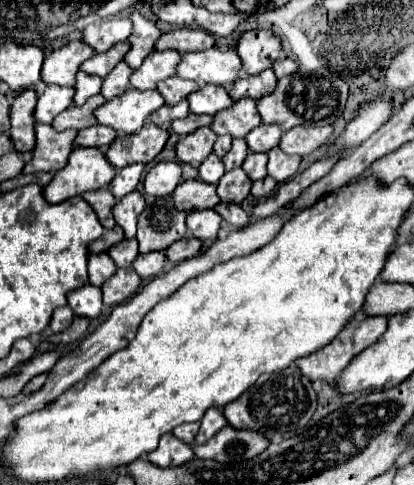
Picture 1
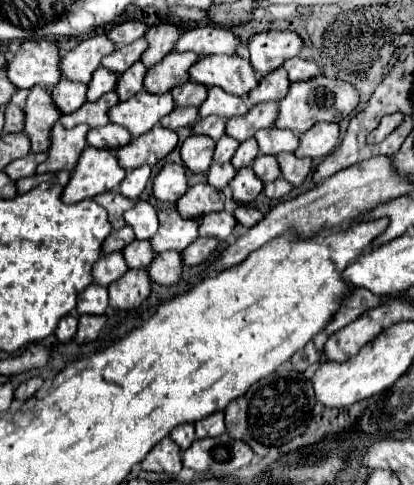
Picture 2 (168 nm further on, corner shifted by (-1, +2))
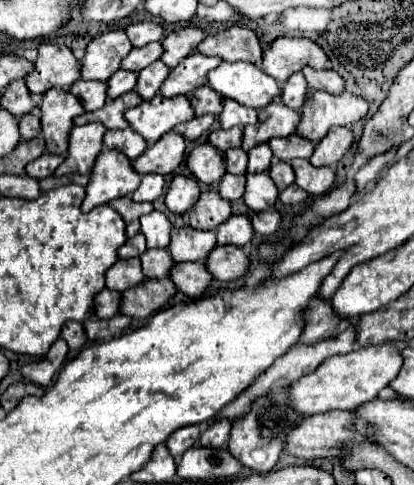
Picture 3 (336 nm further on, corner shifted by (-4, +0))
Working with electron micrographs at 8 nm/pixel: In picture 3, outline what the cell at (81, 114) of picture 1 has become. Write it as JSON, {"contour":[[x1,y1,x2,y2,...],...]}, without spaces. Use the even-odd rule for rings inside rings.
{"contour":[[126,92,124,96,118,96,116,100,108,100,100,110,94,112,84,112,74,118,74,124,90,124,90,122,100,122,106,128,128,128,128,122,124,120,124,110,140,104,140,96,136,92]]}

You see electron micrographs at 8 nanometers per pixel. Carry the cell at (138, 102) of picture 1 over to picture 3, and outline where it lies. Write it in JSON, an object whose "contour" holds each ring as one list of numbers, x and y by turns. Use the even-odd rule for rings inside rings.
{"contour":[[162,94,152,100,142,100,136,108,124,112,130,128,138,132,148,144,154,144,162,134,184,120,192,120,194,112,186,96,166,98]]}

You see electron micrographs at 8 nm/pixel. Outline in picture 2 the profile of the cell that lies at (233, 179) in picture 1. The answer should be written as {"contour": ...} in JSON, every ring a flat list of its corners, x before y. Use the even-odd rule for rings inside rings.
{"contour":[[245,168,245,170,237,172,237,176,229,184,229,188,233,192,235,202,249,204,263,192,263,182,255,176,255,172,251,168]]}

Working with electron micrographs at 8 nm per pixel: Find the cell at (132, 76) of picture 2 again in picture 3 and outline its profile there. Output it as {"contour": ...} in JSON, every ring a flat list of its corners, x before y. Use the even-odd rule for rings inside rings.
{"contour":[[160,60,152,62,152,64,146,66,144,70,140,70,134,92,138,92,144,100,156,96,158,90,160,90,160,84,166,80,168,72,170,72,170,68,168,68,166,64,162,64]]}

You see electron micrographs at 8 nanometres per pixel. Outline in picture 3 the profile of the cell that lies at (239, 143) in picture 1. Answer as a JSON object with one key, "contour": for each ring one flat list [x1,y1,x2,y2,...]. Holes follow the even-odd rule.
{"contour":[[258,144,248,152,248,174,256,174,256,172,266,172,272,164,272,150,268,148,268,144]]}

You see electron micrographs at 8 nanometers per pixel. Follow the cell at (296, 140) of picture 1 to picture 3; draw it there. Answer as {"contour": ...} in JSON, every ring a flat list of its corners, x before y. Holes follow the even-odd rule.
{"contour":[[330,128,330,132,314,146,310,162,314,166,336,166,338,160,346,154,354,140,354,134,348,128]]}

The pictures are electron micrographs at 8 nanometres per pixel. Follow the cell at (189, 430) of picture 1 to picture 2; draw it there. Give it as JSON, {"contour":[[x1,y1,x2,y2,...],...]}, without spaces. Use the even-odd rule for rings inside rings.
{"contour":[[185,423,177,426,177,430,173,430,173,432,171,432,171,440,173,440,181,450,189,448,189,446,191,446,191,442,195,440,194,424]]}

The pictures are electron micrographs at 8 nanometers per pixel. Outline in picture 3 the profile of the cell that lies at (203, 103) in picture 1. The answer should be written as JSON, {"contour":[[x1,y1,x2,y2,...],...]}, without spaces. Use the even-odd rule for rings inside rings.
{"contour":[[232,98,222,100,222,112,220,112,220,126,232,128,232,126,246,126,254,124,258,118,258,112,254,108,244,108,242,104,236,104]]}

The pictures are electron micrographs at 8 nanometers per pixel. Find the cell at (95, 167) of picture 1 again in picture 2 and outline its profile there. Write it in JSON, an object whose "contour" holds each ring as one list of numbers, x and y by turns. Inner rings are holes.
{"contour":[[89,146,81,154,61,200,65,204,77,204,81,200,95,198,97,194,117,188,123,182,125,174,127,172,117,162,115,150,97,150]]}

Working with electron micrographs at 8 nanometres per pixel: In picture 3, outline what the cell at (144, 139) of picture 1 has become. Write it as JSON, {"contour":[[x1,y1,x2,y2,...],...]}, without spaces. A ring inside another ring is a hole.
{"contour":[[168,132,156,144,148,146,136,160,132,160,132,168,138,174,170,174,180,166,184,150,186,140,176,132]]}

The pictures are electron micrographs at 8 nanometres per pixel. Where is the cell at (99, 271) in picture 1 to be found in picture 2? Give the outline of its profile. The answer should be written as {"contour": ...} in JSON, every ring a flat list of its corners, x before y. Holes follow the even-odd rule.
{"contour":[[113,252,113,254,105,254,101,256,95,266,93,266,93,278,97,284,101,286,109,286,113,284,117,278,121,278,125,272,129,270,125,258,121,252]]}

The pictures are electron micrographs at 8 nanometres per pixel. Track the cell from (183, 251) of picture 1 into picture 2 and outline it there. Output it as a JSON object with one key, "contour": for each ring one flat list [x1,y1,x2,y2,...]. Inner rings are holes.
{"contour":[[197,238,185,252,183,252,183,264,187,266,199,266,203,262,207,262,213,252,219,248,219,240,217,238]]}

